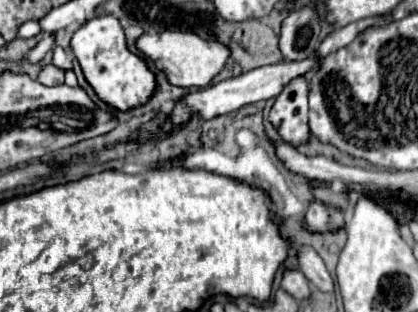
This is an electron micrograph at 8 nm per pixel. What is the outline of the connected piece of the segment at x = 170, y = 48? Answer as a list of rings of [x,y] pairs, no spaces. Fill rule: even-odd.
[[[164,31],[156,35],[142,35],[138,49],[156,61],[156,67],[166,73],[168,81],[178,87],[206,87],[226,67],[230,49],[216,39],[202,39],[192,31]]]

